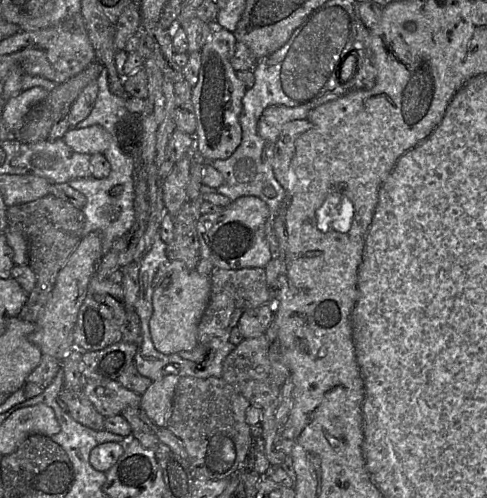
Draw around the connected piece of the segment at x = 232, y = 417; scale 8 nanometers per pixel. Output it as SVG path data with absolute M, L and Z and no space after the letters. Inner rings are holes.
M180 377L175 389L172 413L167 429L182 440L188 454L190 471L195 479L221 480L230 478L241 466L245 466L254 442L254 429L246 421L250 402L222 377Z

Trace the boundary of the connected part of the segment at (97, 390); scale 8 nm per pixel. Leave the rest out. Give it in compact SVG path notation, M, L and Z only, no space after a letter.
M84 380L82 390L104 417L120 415L127 407L140 407L141 396L114 381Z

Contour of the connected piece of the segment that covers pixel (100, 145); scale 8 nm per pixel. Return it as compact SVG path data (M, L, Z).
M100 125L70 128L62 137L66 145L84 154L104 153L111 142L111 135Z

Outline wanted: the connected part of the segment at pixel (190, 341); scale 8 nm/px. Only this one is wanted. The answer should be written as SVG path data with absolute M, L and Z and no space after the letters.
M167 261L161 265L153 280L153 313L149 330L154 347L163 354L191 351L198 344L197 327L209 303L210 276L202 276L182 261Z

